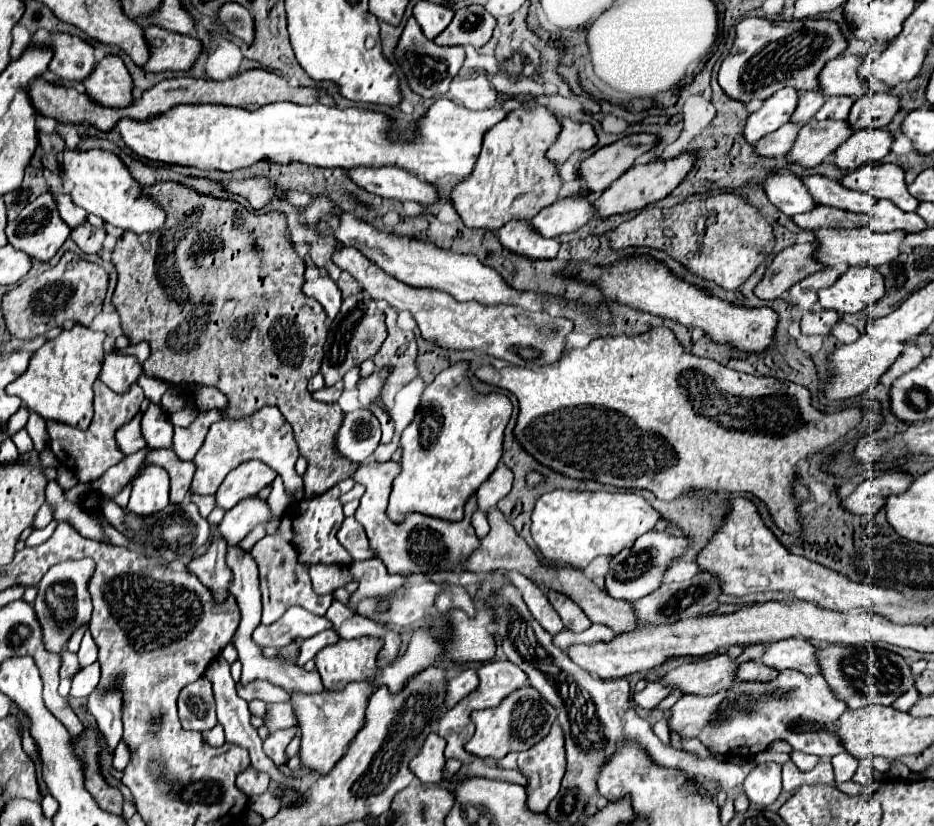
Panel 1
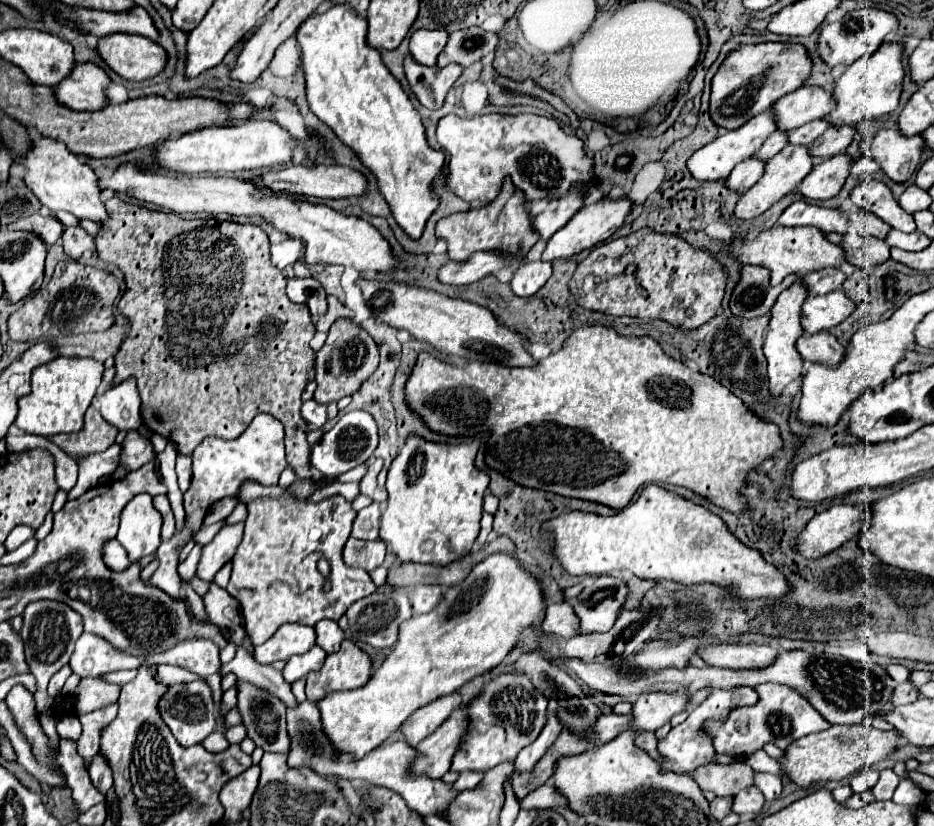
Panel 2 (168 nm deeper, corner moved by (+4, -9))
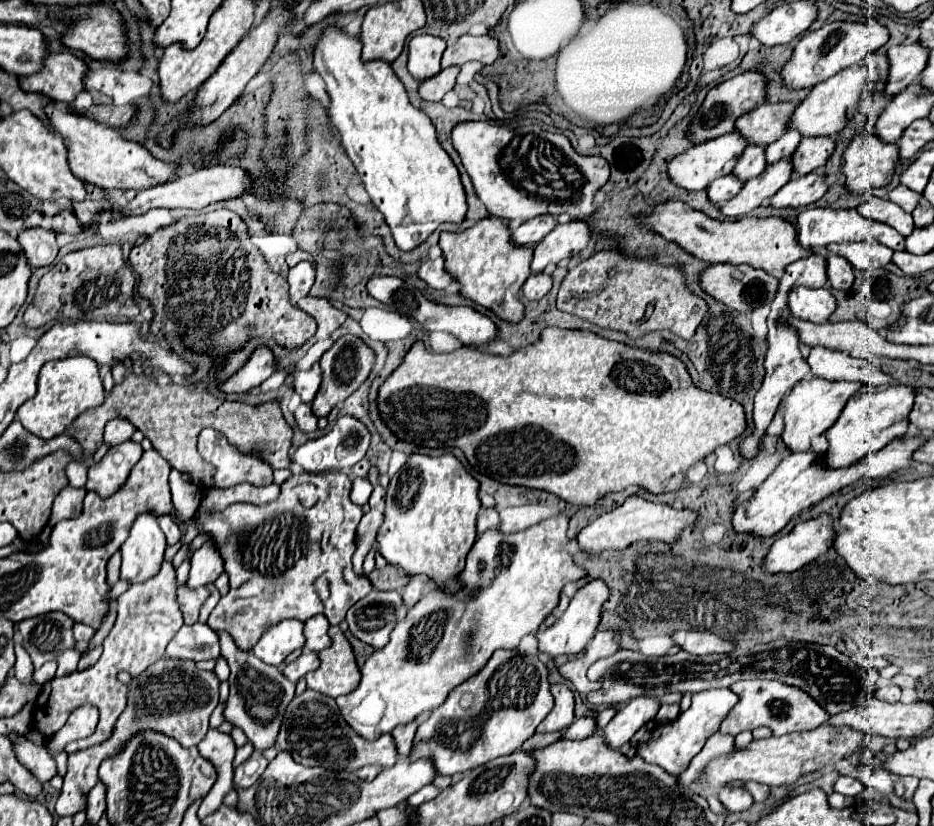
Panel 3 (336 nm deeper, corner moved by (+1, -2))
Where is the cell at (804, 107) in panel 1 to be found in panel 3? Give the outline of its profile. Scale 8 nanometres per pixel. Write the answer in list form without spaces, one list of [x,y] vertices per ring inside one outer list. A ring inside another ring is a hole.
[[[747,145],[747,149],[743,151],[737,167],[735,167],[735,175],[739,175],[739,179],[749,181],[753,175],[759,175],[763,169],[767,167],[765,161],[765,147],[759,145]]]

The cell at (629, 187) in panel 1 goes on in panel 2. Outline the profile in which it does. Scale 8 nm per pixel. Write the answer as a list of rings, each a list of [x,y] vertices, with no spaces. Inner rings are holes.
[[[604,198],[604,200],[588,204],[588,206],[584,204],[578,210],[578,214],[574,214],[572,220],[548,240],[548,244],[542,252],[542,260],[544,262],[554,262],[554,260],[560,260],[560,258],[562,260],[572,258],[574,254],[578,254],[582,250],[588,250],[588,248],[594,248],[594,246],[602,244],[624,224],[624,218],[628,216],[630,210],[632,210],[632,202],[628,202],[626,198]]]

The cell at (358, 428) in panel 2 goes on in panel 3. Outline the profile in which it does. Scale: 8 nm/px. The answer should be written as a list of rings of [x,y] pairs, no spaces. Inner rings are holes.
[[[343,415],[337,419],[337,423],[327,431],[325,435],[317,439],[309,439],[305,445],[301,445],[297,451],[291,453],[291,461],[301,465],[307,473],[325,473],[325,471],[341,471],[347,467],[353,467],[357,461],[361,461],[371,445],[371,433],[369,429],[353,415]]]

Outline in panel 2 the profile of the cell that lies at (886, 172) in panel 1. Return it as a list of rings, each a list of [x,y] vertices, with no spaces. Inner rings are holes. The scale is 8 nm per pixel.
[[[866,180],[858,184],[850,200],[854,206],[876,214],[880,220],[884,220],[890,228],[900,230],[900,232],[914,232],[914,218],[910,214],[904,214],[904,210],[898,206],[894,200],[892,192],[888,190],[886,184],[876,182],[876,180]]]

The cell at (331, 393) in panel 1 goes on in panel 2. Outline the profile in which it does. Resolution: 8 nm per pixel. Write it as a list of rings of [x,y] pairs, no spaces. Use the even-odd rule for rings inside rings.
[[[308,400],[302,404],[300,408],[300,416],[314,428],[322,428],[326,424],[326,406],[314,402],[314,400]]]

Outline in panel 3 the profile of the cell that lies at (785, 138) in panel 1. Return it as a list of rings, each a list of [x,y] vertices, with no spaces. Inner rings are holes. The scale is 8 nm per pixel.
[[[729,173],[729,175],[715,179],[711,183],[711,187],[707,189],[707,193],[709,193],[709,199],[715,201],[715,205],[723,205],[729,199],[733,199],[743,189],[743,185],[745,185],[745,181],[741,181],[737,175]]]

